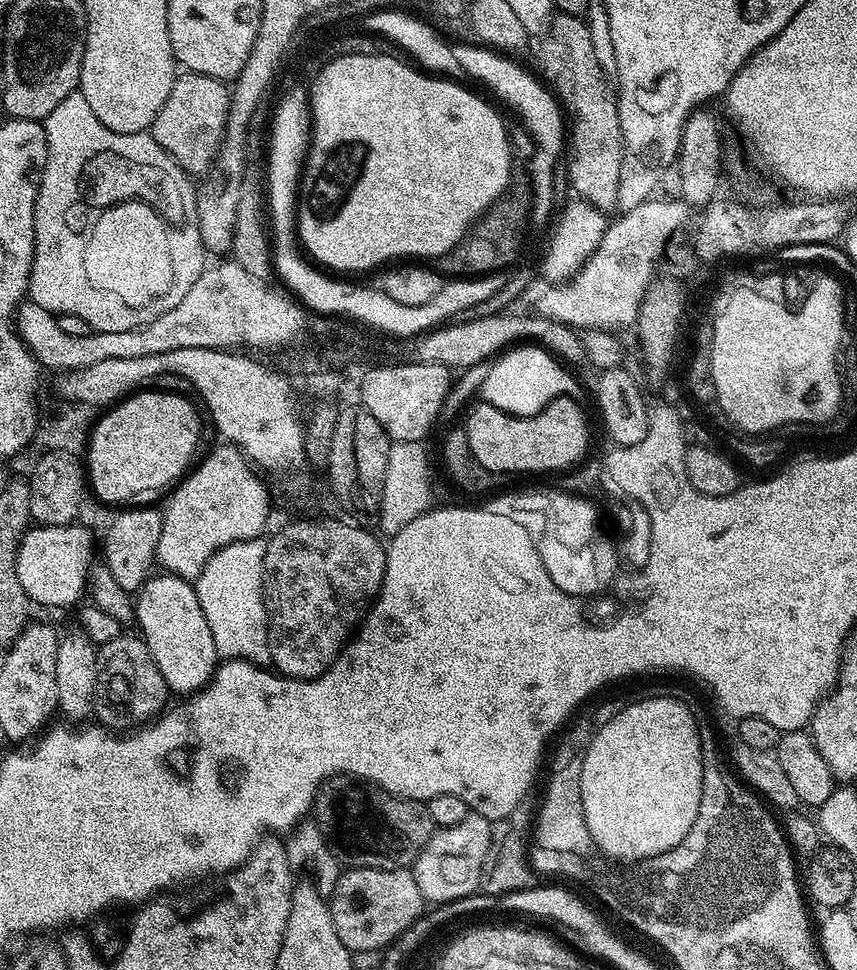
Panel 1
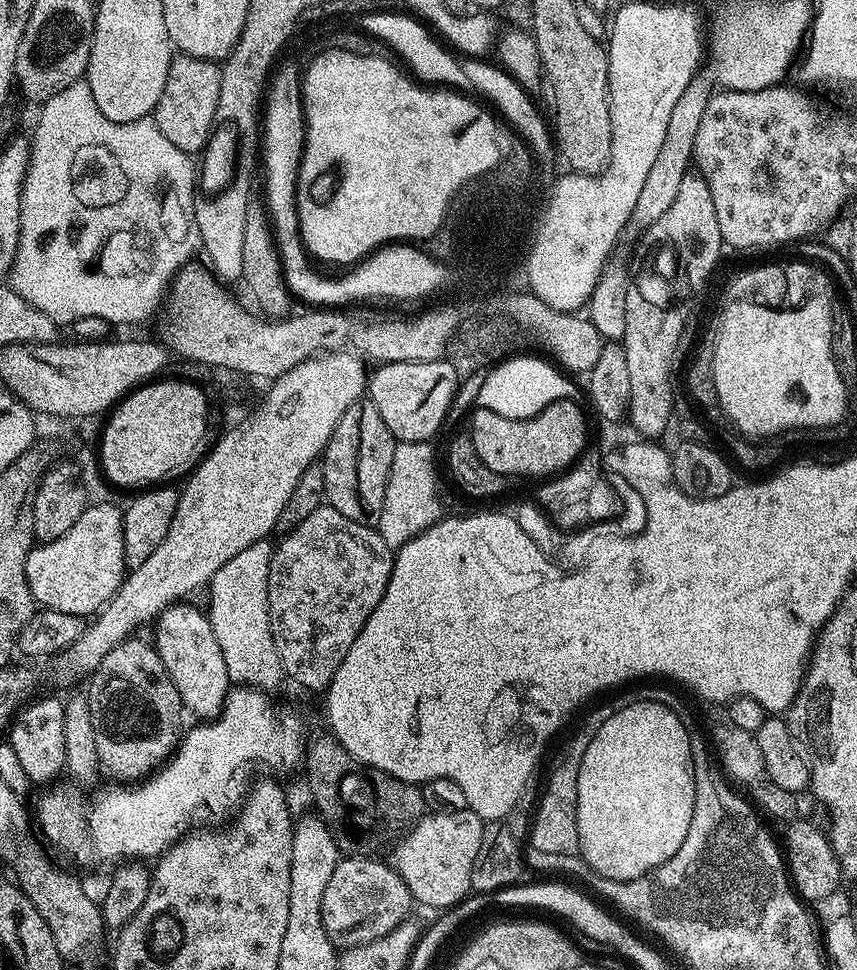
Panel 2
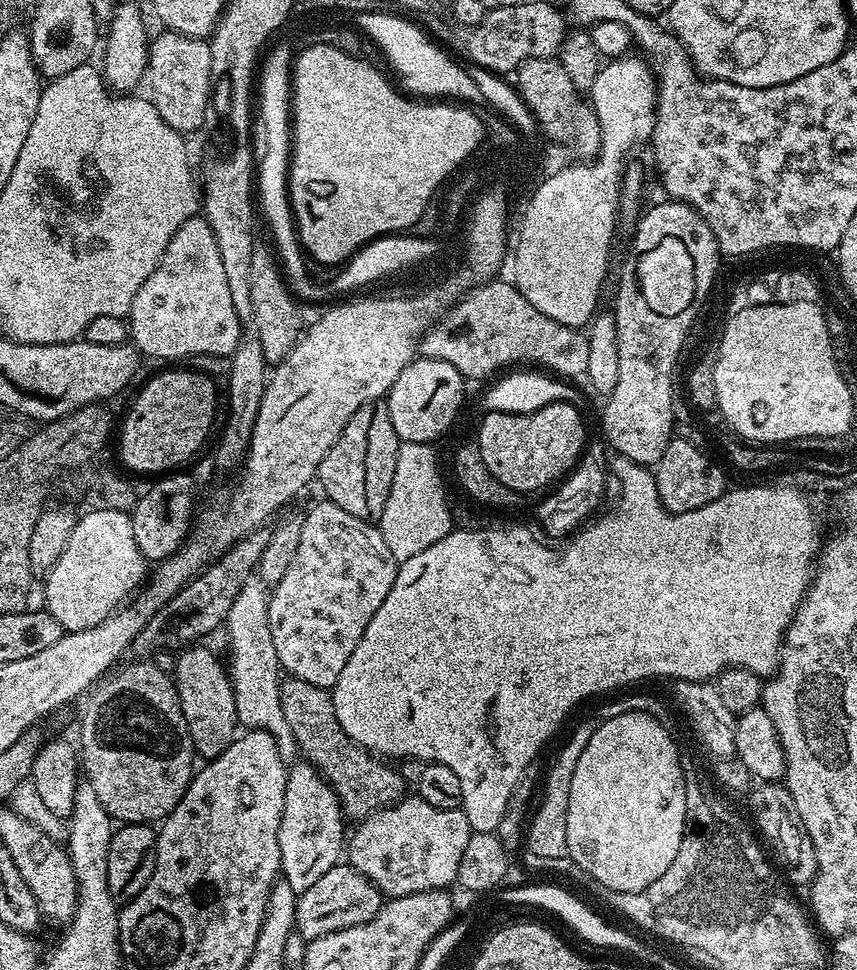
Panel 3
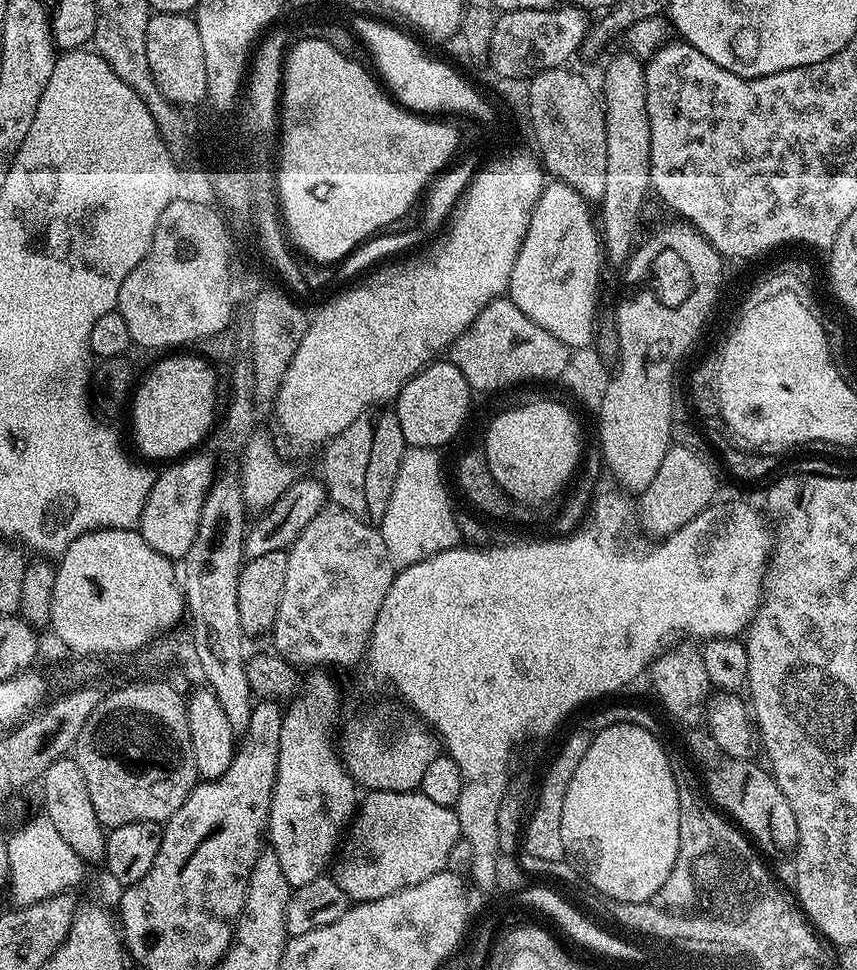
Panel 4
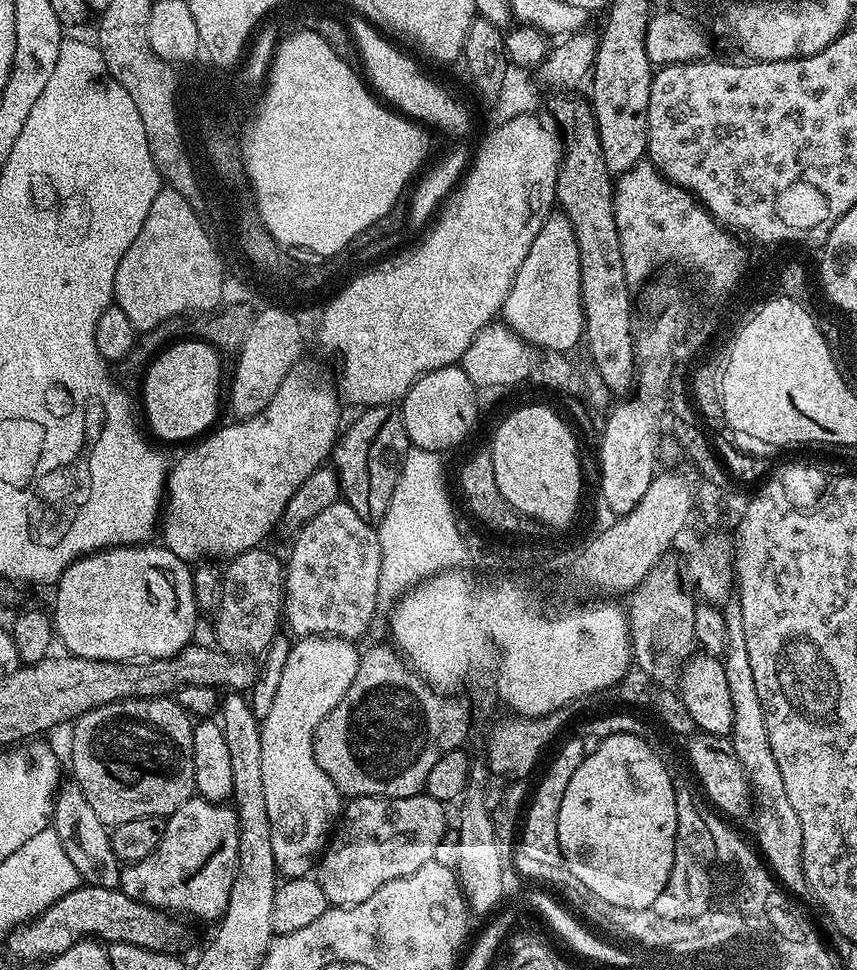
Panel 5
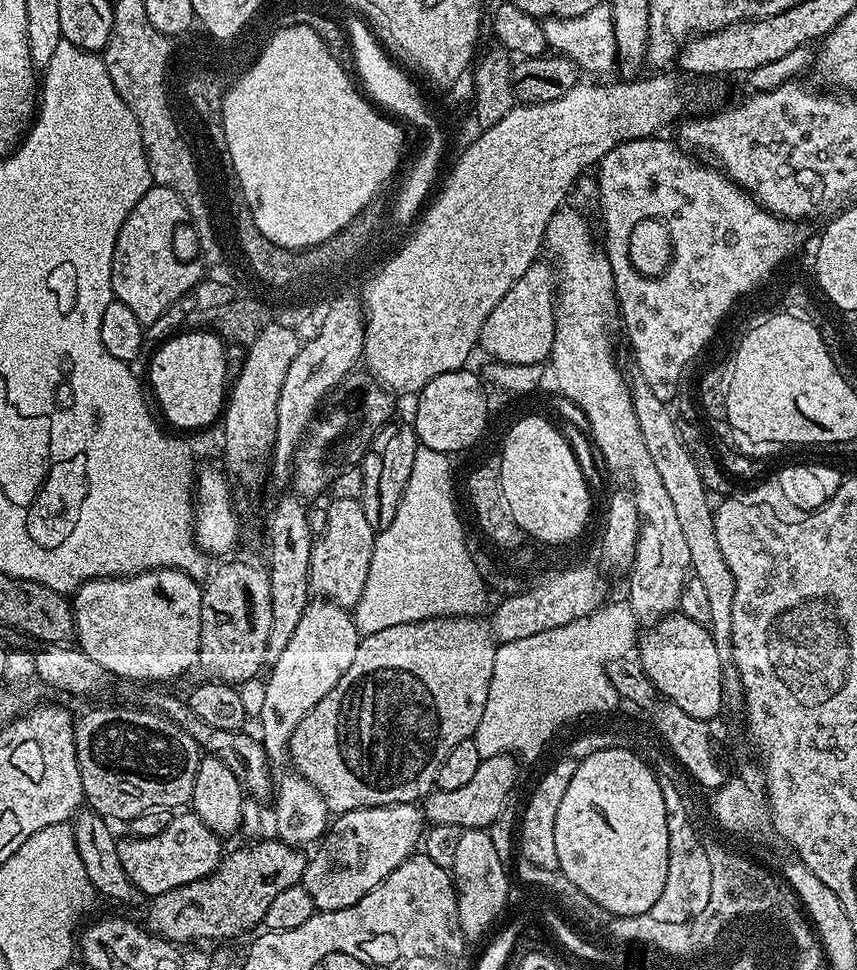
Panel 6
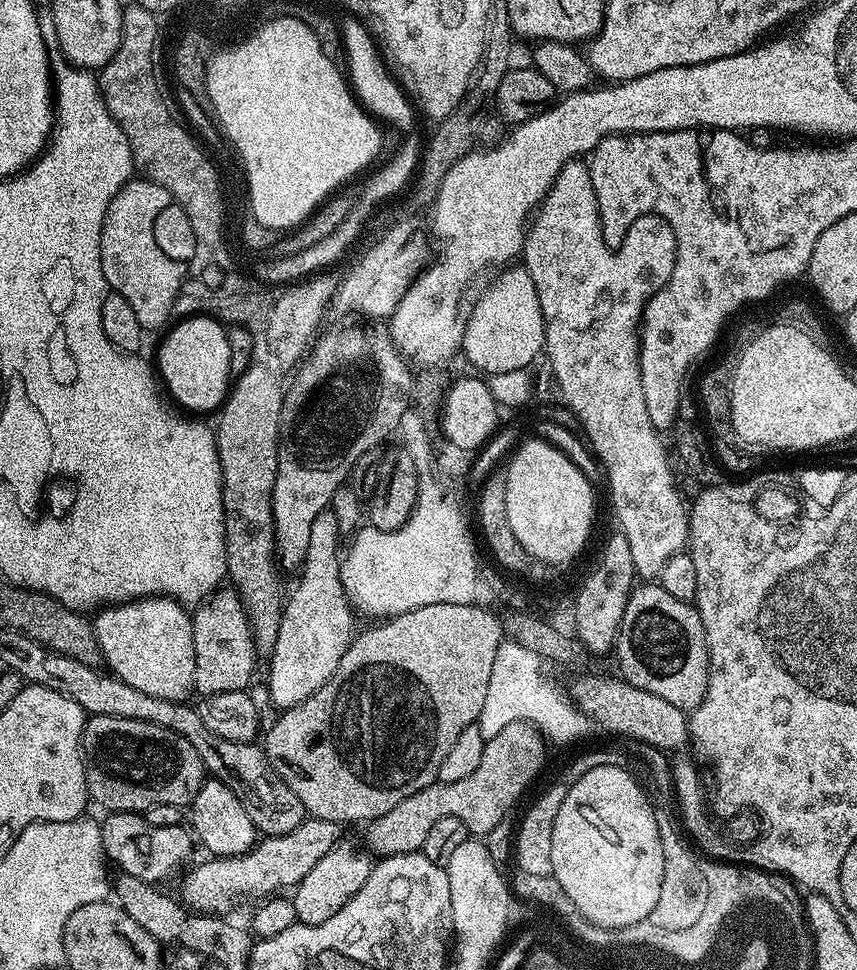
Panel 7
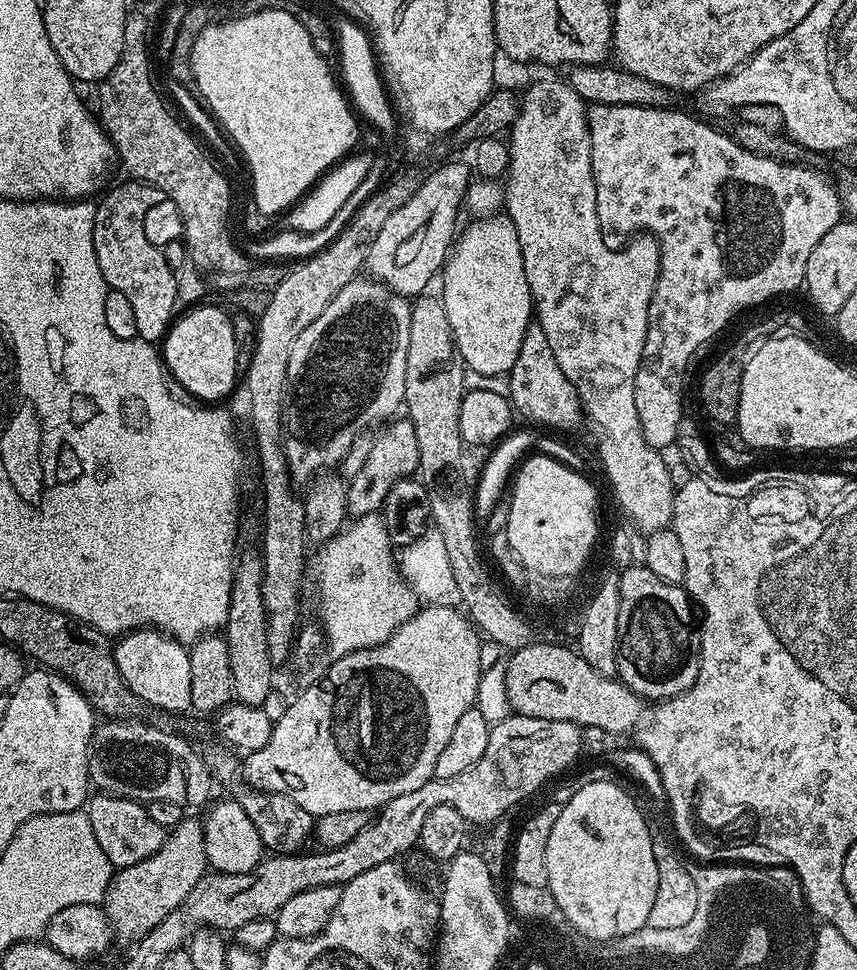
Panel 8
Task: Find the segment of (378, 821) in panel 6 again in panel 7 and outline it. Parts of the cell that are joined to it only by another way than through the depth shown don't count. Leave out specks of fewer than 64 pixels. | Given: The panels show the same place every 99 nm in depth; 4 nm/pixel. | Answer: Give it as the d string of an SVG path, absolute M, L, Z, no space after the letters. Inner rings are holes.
M341 839L332 845L332 849L324 858L318 858L318 863L302 882L298 882L290 899L296 911L297 921L301 924L321 924L326 918L334 918L362 886L366 886L366 878L370 878L374 863L373 853L367 847L355 844L352 840Z

